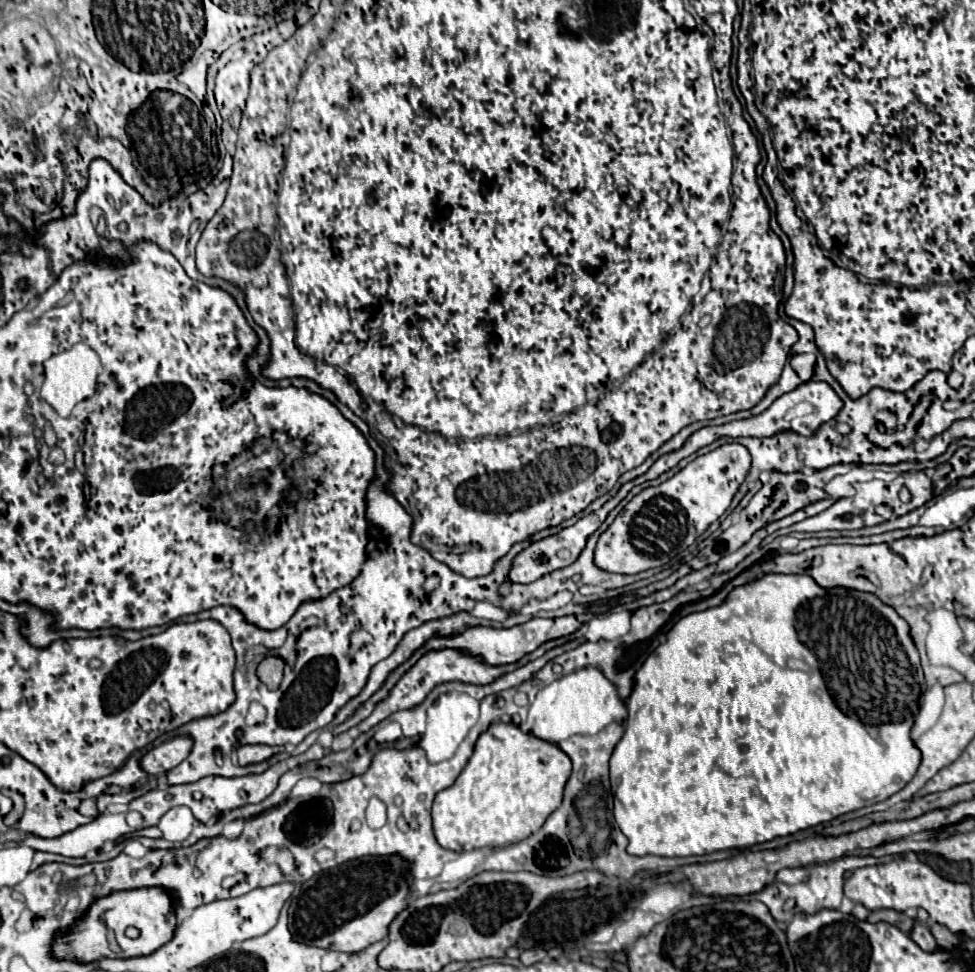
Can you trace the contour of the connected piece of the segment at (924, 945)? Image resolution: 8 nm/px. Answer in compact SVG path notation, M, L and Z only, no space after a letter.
M915 923L913 931L911 931L911 939L927 953L933 953L937 951L937 943L935 943L935 937L931 935L929 929L925 929L921 923Z

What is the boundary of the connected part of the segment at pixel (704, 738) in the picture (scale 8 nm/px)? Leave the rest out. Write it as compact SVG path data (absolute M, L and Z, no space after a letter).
M771 573L733 589L723 605L679 619L667 633L667 641L659 645L635 673L633 691L627 699L625 731L611 755L613 817L621 833L629 839L627 853L635 857L691 857L723 849L745 849L885 801L911 781L921 763L921 753L913 745L909 731L925 691L919 653L907 623L875 595L841 587L823 589L809 575L781 573Z

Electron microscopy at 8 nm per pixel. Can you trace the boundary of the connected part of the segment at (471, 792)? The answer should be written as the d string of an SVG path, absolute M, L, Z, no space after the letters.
M493 723L485 733L479 735L475 751L467 761L457 781L437 793L433 801L433 833L443 849L451 851L473 851L483 847L505 847L519 843L543 827L545 819L559 809L563 799L563 787L571 775L569 757L547 741L541 741L529 733L523 733L513 723Z

